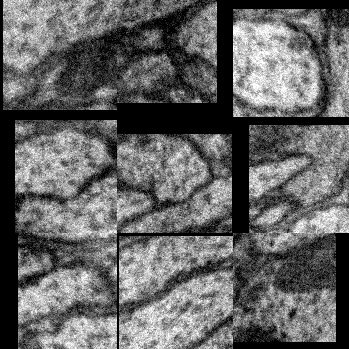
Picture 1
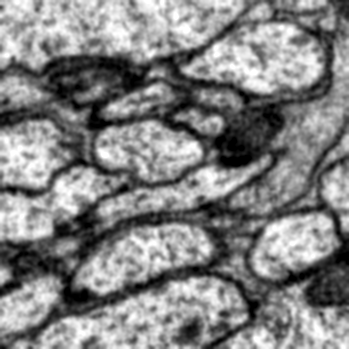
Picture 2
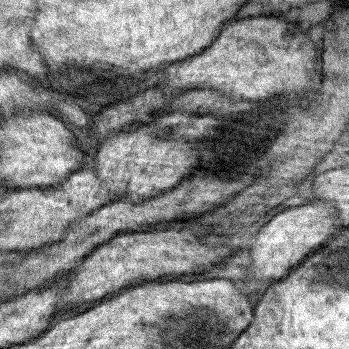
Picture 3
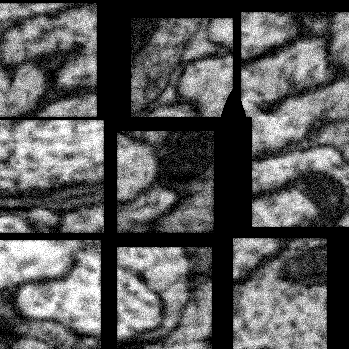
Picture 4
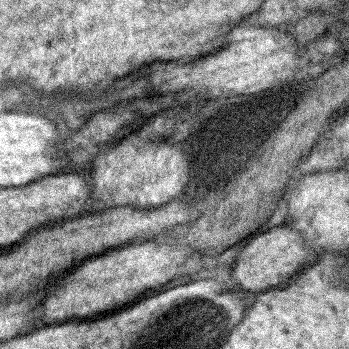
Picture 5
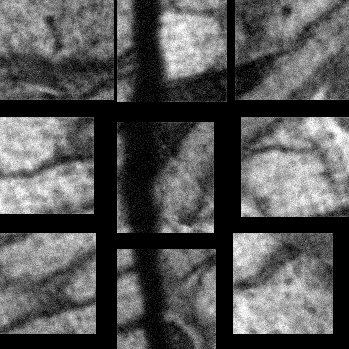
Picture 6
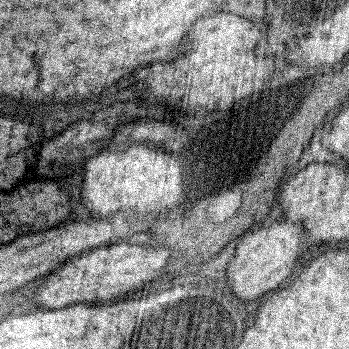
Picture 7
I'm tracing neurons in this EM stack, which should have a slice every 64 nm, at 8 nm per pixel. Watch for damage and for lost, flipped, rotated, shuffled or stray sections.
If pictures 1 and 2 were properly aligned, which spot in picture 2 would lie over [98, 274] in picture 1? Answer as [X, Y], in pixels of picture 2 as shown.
[76, 270]

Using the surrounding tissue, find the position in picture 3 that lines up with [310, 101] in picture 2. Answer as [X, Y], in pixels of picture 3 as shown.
[305, 114]

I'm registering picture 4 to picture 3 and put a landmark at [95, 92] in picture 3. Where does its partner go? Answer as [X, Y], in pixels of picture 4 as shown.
[64, 195]

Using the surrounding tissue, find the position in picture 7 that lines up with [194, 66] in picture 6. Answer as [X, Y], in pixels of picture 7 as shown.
[252, 80]

